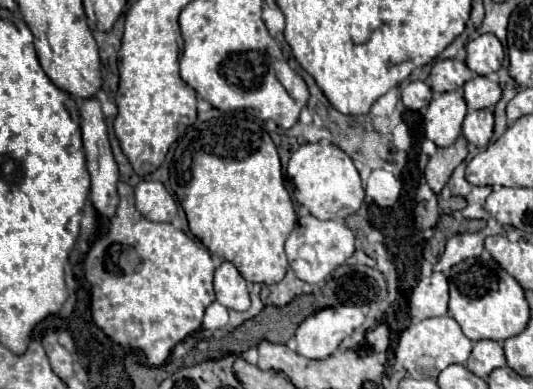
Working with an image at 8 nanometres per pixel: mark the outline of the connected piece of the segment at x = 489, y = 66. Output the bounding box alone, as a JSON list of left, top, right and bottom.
[467,34,505,76]

